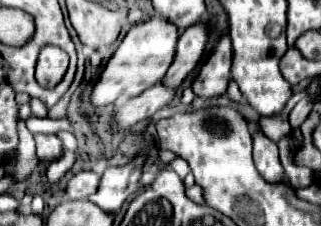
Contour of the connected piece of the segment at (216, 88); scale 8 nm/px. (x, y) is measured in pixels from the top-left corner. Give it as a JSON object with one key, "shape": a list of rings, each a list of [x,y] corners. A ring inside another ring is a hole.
{"shape":[[[221,37],[215,51],[201,65],[197,79],[193,81],[193,93],[203,99],[219,99],[225,95],[231,81],[233,47],[229,37]]]}

